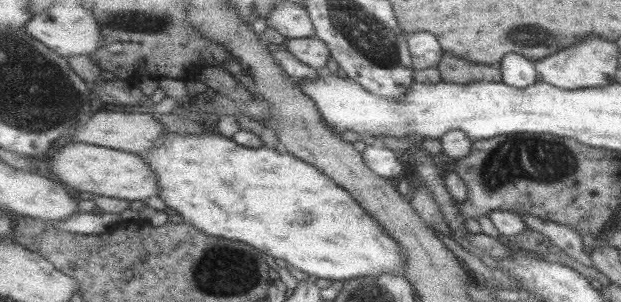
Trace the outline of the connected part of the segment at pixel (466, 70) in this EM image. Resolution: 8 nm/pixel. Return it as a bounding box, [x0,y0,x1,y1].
[440,54,501,83]

